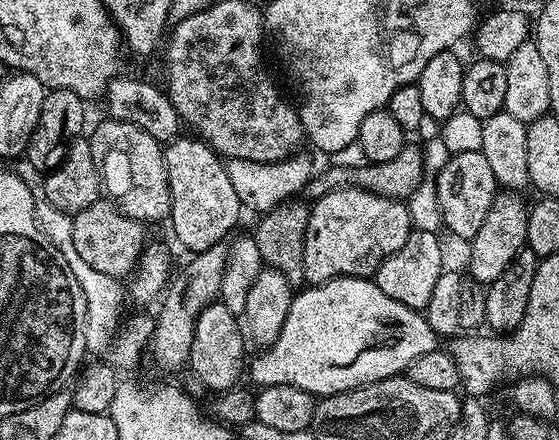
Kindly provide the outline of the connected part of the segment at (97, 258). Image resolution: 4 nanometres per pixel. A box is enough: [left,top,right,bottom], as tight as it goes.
[72,198,148,278]

